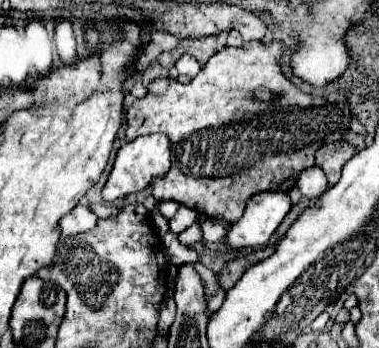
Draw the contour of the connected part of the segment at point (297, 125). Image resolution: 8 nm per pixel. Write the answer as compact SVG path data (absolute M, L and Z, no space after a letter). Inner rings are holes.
M249 41L245 43L245 47L223 47L221 51L217 51L205 65L203 69L197 73L197 77L193 77L191 83L183 85L179 83L177 79L171 79L171 77L157 77L151 81L149 85L149 93L143 97L143 99L135 99L129 109L127 109L127 125L129 127L137 127L139 129L139 135L145 135L145 133L165 133L173 145L173 161L171 163L171 169L169 173L163 177L163 179L155 179L153 181L153 197L157 201L177 201L185 207L191 207L195 209L197 213L205 213L209 217L219 217L219 219L225 219L229 223L235 223L243 211L245 211L245 205L249 201L251 195L255 193L261 193L261 191L289 191L293 189L299 173L303 169L309 169L315 165L315 151L327 143L335 143L341 139L343 131L349 129L349 117L351 117L351 111L349 111L349 105L345 105L345 97L341 93L335 93L335 101L329 101L329 99L321 99L321 103L315 103L315 97L313 95L307 95L307 93L301 93L299 87L295 87L281 71L279 67L279 57L283 55L283 47L281 43L273 41L269 45L263 45L261 41ZM257 87L267 87L271 89L273 93L277 93L277 99L271 101L271 103L259 103L253 99L253 91Z

